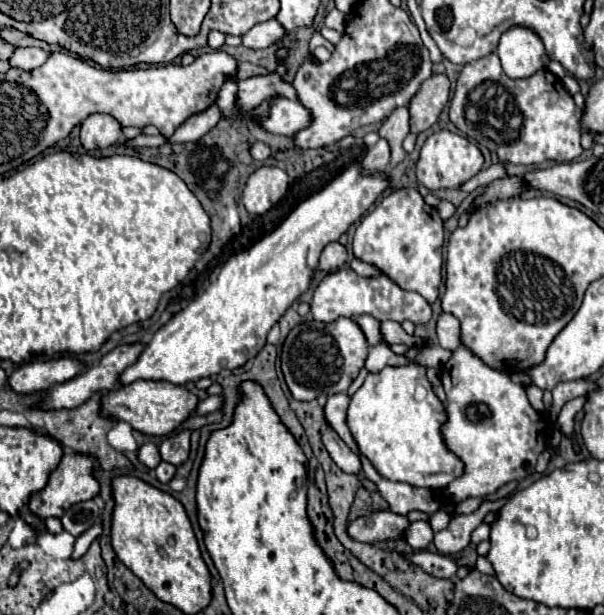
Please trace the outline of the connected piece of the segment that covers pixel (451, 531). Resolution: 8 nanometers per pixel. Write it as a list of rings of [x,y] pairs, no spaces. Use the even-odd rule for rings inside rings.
[[[507,496],[497,498],[497,500],[485,500],[479,506],[479,510],[475,510],[473,514],[453,514],[449,526],[441,532],[435,532],[435,538],[433,538],[435,548],[445,556],[461,552],[469,544],[471,532],[485,520],[485,516],[491,510],[497,512],[505,502],[507,502]]]

